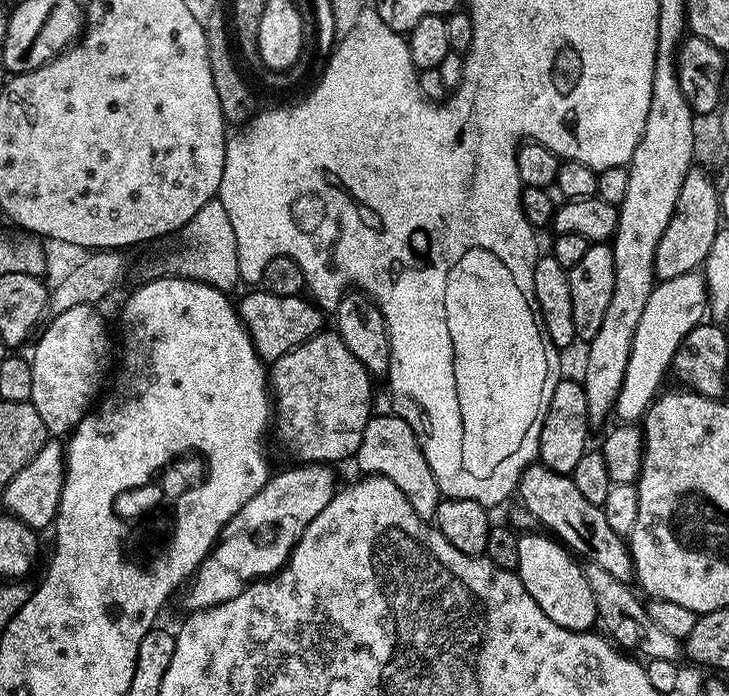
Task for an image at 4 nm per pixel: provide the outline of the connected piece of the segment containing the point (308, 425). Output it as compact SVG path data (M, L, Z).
M322 330L302 346L271 361L270 392L274 397L274 436L276 432L281 446L296 462L311 462L316 456L339 456L342 462L355 457L358 446L362 446L362 434L374 415L372 384L373 377L368 375L366 366L362 366L362 362L358 362L358 358L346 350L346 342L342 342L340 333Z

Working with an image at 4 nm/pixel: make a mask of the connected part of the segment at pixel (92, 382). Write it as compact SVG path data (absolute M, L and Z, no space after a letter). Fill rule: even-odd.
M90 304L62 310L62 314L52 316L43 325L40 341L30 352L34 370L34 394L30 403L38 410L42 422L46 422L46 430L53 437L67 437L101 395L112 344L108 341L108 324L100 310Z

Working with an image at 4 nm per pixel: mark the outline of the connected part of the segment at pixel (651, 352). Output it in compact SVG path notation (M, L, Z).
M699 271L690 274L682 274L673 280L662 280L652 289L649 300L642 310L642 318L638 318L638 330L634 330L634 346L630 350L630 362L626 362L626 378L622 378L622 386L618 390L618 398L614 409L614 416L620 422L636 422L647 412L658 393L661 391L660 383L664 375L669 375L672 367L672 359L676 357L676 351L694 330L705 319L708 312L708 287L703 275Z

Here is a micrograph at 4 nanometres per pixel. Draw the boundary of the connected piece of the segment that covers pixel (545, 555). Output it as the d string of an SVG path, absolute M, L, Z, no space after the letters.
M532 530L520 536L516 572L522 586L526 586L530 598L542 606L542 614L546 614L550 622L566 630L589 631L597 623L598 617L594 594L584 576L583 567L579 563L576 565L577 557L560 540L548 534L543 535L539 536L536 530Z

